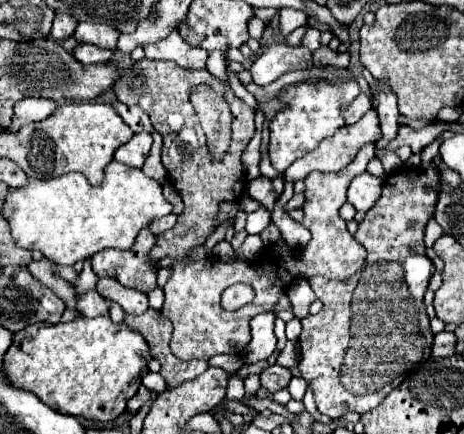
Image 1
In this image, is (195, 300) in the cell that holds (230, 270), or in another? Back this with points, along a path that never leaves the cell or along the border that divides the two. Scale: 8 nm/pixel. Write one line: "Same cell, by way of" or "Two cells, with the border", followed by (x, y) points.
Same cell, by way of (213, 291)

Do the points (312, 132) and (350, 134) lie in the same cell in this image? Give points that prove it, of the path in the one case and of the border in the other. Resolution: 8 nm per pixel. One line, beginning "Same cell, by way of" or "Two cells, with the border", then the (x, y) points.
Two cells, with the border (281, 171), (287, 170), (297, 159), (316, 149), (316, 146), (323, 139), (332, 137), (346, 124)

